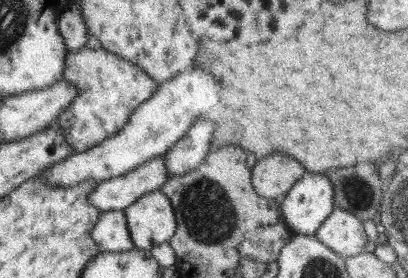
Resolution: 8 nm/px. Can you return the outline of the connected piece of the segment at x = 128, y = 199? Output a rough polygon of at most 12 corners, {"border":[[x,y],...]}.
{"border":[[166,155],[96,185],[89,203],[126,210],[167,181]]}

